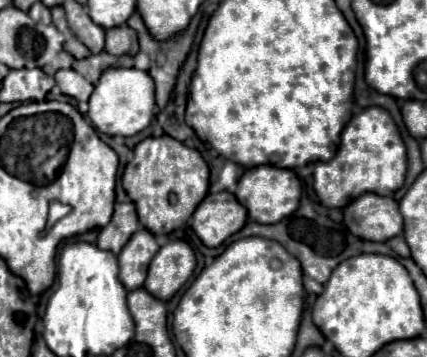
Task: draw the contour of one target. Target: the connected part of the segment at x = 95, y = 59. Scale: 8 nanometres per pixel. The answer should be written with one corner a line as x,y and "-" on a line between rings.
99,52
99,54
93,54
85,60
79,60
77,62
77,72
81,72
87,80
91,80
91,84
97,82
99,74
105,70
105,68
111,68
111,66
121,66
121,68
131,68
133,66
133,56
111,56
109,52

